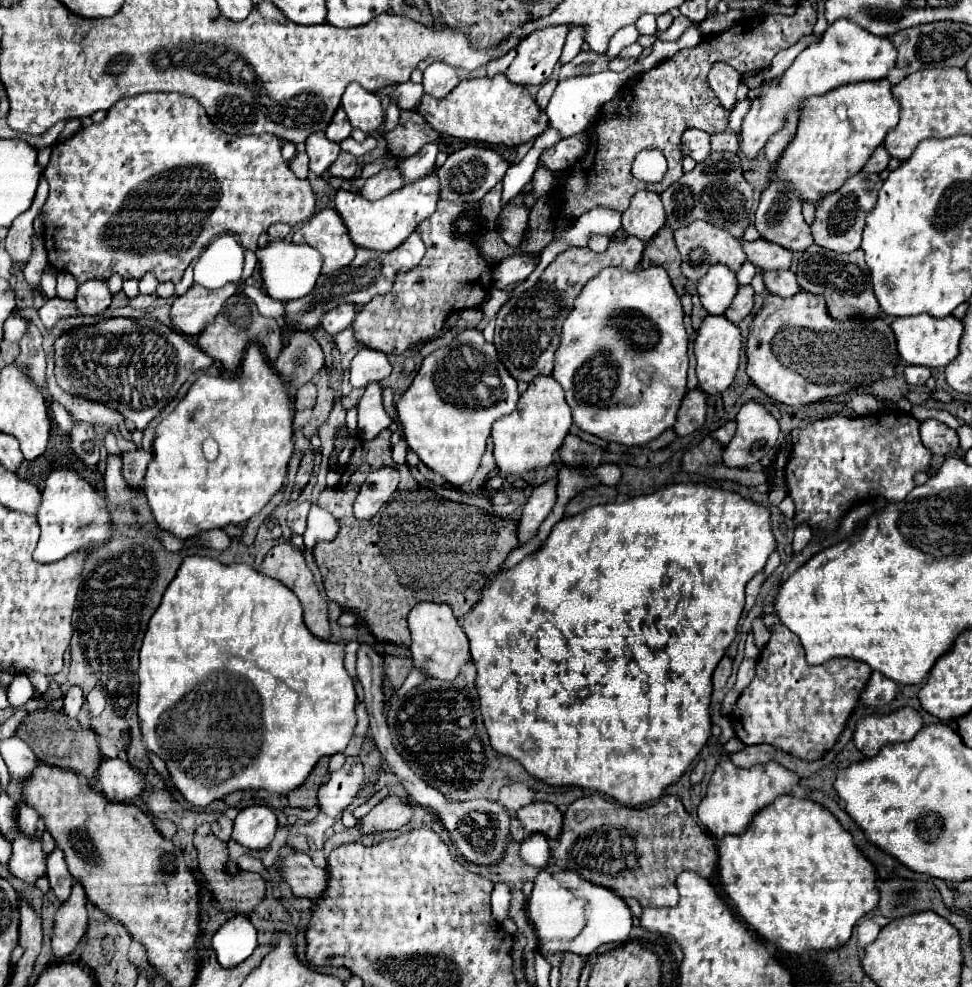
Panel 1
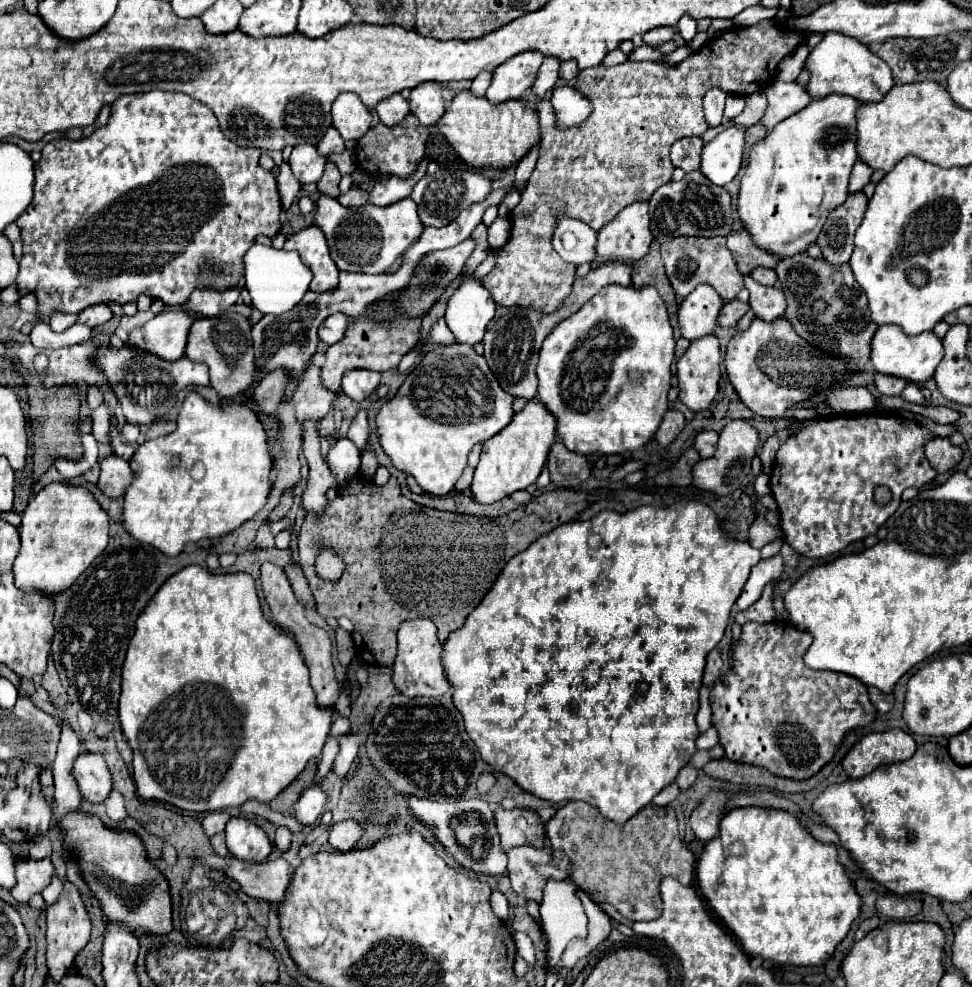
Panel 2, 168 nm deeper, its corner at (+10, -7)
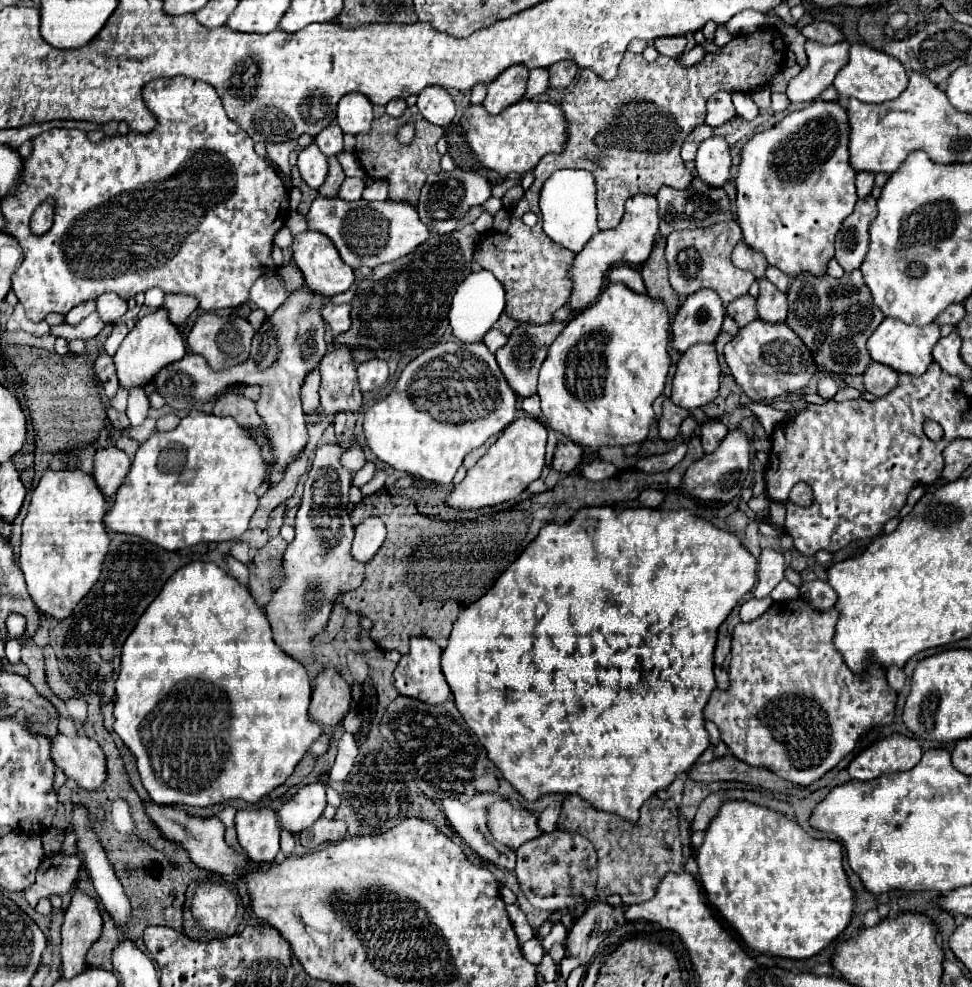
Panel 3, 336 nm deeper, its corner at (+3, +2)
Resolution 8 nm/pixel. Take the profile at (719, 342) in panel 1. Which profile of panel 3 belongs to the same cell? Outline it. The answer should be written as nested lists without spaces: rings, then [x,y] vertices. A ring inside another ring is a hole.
[[[696,344],[676,364],[670,400],[686,410],[710,404],[718,396],[720,364],[714,344]]]

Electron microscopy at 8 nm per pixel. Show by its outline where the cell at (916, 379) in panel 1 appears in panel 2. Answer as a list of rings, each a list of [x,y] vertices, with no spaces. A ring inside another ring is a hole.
[[[877,375],[875,385],[883,395],[901,395],[901,391],[907,387],[905,379],[895,379],[891,375]]]

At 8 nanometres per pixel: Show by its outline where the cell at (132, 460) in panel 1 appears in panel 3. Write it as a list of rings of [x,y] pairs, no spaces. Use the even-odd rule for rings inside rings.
[[[116,446],[96,450],[92,478],[106,498],[112,498],[116,494],[128,472],[130,472],[130,458],[124,450]]]

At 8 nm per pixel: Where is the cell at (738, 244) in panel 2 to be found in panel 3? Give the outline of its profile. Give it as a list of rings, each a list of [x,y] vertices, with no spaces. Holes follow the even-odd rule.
[[[740,242],[740,244],[734,248],[734,252],[732,252],[732,262],[734,262],[734,266],[740,268],[740,270],[750,270],[750,272],[756,276],[756,280],[762,280],[762,278],[766,276],[766,274],[764,274],[766,268],[768,268],[766,258],[764,258],[760,252],[754,252],[754,250],[746,248],[744,242]]]

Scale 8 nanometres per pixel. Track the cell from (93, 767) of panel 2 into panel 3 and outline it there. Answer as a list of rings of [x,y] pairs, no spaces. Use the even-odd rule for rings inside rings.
[[[58,734],[58,736],[54,736],[50,740],[50,756],[52,756],[56,768],[62,768],[62,772],[68,778],[74,778],[78,782],[78,786],[82,786],[86,790],[100,788],[104,778],[106,778],[106,758],[104,758],[104,752],[98,746],[98,742],[92,740],[92,738]]]

